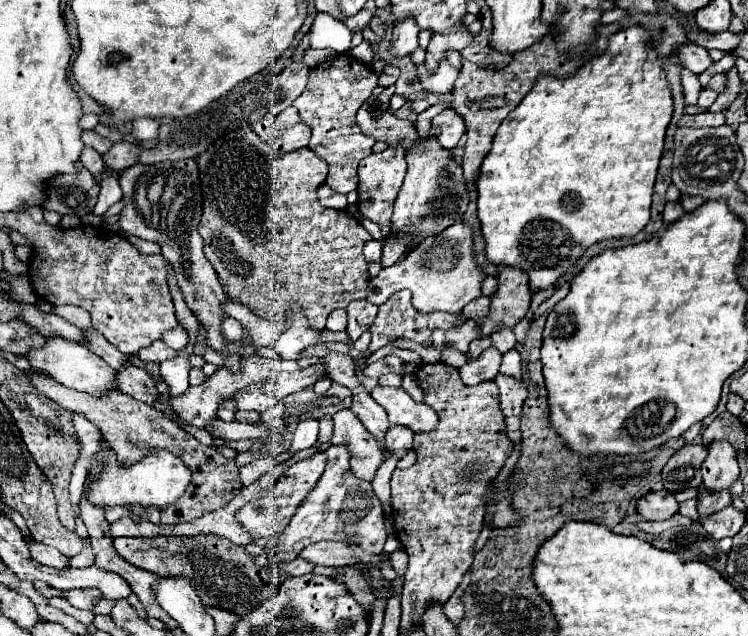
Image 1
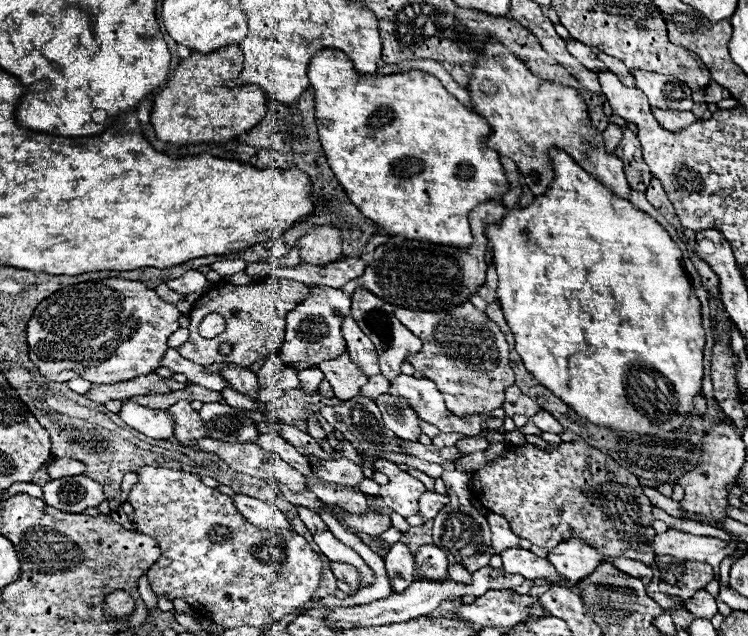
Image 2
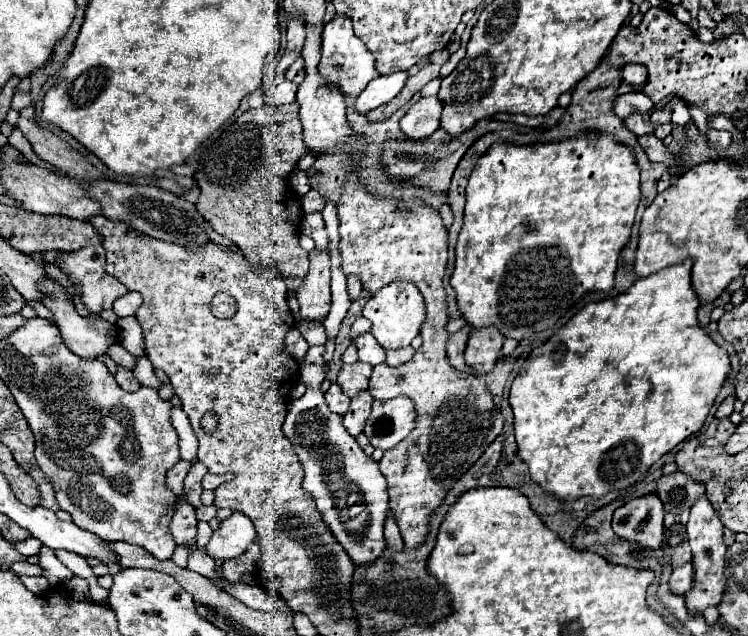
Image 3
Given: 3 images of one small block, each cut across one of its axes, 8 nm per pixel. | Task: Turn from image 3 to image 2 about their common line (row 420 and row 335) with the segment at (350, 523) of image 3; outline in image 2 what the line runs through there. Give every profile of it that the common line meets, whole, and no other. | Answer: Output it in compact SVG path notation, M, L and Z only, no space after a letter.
M310 286L310 294L286 316L286 336L282 346L282 362L310 362L320 364L344 354L346 342L342 338L342 322L350 312L350 296L330 286Z

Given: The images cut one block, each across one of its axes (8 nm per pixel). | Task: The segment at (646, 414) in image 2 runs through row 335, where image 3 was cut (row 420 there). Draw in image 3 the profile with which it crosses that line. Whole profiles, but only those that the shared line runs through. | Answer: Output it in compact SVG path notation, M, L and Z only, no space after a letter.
M692 260L662 268L646 278L638 278L628 288L628 292L624 292L616 298L586 304L544 346L536 348L528 356L528 360L520 368L516 380L512 382L510 406L514 410L514 434L516 434L516 444L518 444L518 456L528 464L532 482L538 484L544 492L550 492L552 496L556 496L560 502L572 502L572 500L580 500L586 496L602 498L610 492L626 490L628 486L638 482L640 476L644 476L646 470L654 462L660 460L660 456L664 456L674 446L678 446L682 440L686 440L688 436L692 436L694 432L698 432L702 428L702 424L704 424L704 420L714 404L714 398L718 396L718 392L720 392L720 388L722 388L722 384L732 368L730 368L730 360L728 360L726 350L716 346L712 342L712 338L706 336L706 332L698 326L696 310L698 310L700 302L698 302L694 290L690 288L690 268L692 268Z

